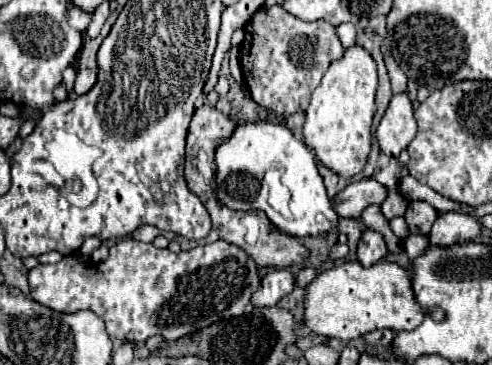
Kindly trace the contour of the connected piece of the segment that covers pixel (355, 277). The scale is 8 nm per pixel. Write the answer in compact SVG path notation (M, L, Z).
M381 260L371 268L355 262L339 262L335 268L321 272L309 284L305 298L305 326L319 336L349 342L373 330L415 330L425 316L443 322L447 316L439 306L423 308L413 292L411 274L395 262Z

